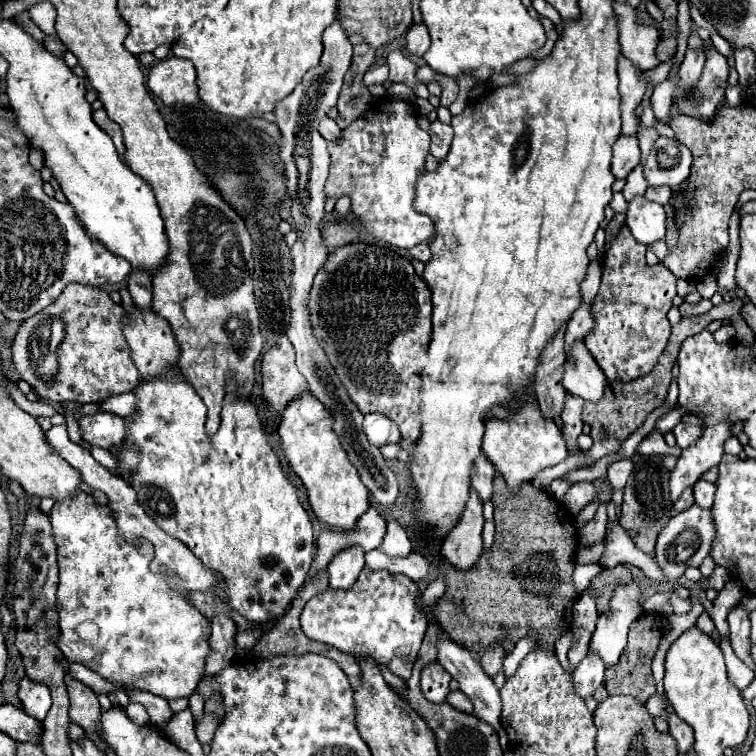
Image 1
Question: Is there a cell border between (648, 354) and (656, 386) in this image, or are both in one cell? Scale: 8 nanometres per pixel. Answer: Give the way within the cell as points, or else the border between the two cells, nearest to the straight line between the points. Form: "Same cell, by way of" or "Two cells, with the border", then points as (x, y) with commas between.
Two cells, with the border (607, 382), (627, 383), (628, 381), (641, 379), (648, 375), (656, 366), (660, 355), (662, 355), (668, 344), (671, 327)

